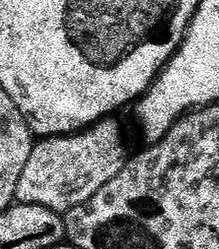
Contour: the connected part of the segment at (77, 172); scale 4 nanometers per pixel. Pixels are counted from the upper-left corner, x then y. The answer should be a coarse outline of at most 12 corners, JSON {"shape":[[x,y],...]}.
{"shape":[[102,119],[33,143],[16,199],[63,214],[125,163]]}

